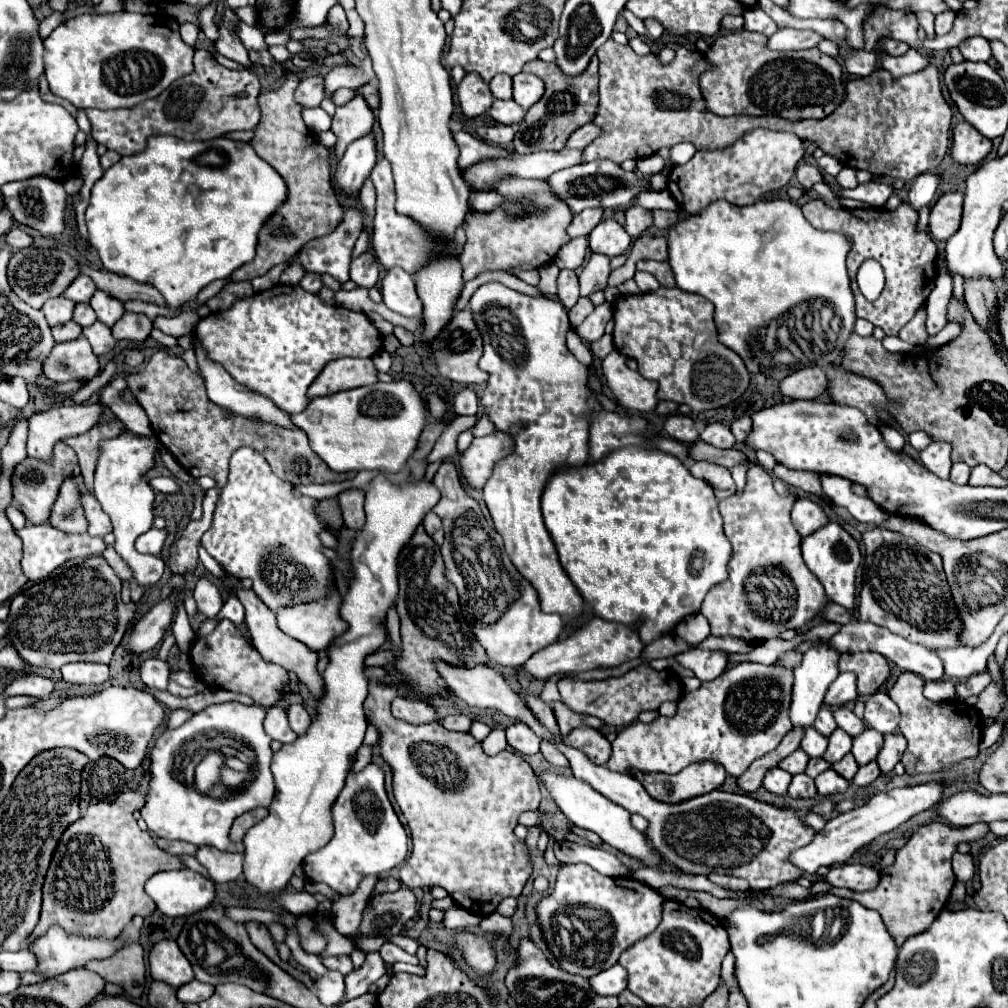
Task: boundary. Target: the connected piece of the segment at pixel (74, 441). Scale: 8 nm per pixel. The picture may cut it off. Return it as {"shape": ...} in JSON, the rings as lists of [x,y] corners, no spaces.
{"shape":[[[121,422],[97,424],[97,426],[91,428],[89,432],[65,440],[65,444],[71,446],[71,448],[77,452],[79,468],[81,468],[85,486],[87,486],[87,490],[89,490],[91,494],[93,494],[93,472],[95,472],[95,464],[97,464],[97,458],[99,458],[99,442],[119,436],[121,430],[123,430],[123,424],[121,424]]]}

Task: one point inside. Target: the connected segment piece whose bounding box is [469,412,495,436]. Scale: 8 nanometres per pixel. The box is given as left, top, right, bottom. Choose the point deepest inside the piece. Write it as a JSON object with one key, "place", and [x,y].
{"place":[483,426]}

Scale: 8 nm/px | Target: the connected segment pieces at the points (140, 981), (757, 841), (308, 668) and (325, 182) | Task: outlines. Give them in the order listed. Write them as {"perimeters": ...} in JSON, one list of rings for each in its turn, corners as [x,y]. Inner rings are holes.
{"perimeters":[[[[129,942],[105,960],[91,960],[87,970],[97,972],[103,980],[121,986],[131,998],[139,998],[145,986],[145,960],[139,942]]],[[[557,738],[557,744],[559,744],[559,750],[567,756],[571,770],[573,770],[573,776],[577,780],[591,784],[605,798],[623,806],[631,814],[641,814],[649,822],[645,834],[651,840],[653,848],[659,852],[659,856],[663,856],[663,860],[667,860],[667,864],[683,870],[683,872],[689,872],[689,874],[709,876],[709,872],[715,872],[715,874],[745,878],[749,882],[751,890],[773,888],[781,882],[799,880],[803,876],[799,872],[799,868],[795,868],[795,864],[789,862],[791,852],[805,846],[809,840],[813,840],[815,830],[801,820],[801,816],[795,808],[779,808],[779,806],[773,806],[769,802],[755,800],[749,794],[735,794],[735,792],[723,792],[723,790],[713,790],[709,794],[695,796],[695,798],[683,800],[679,804],[663,804],[663,802],[651,798],[647,794],[647,790],[641,786],[641,782],[637,778],[633,778],[631,774],[611,772],[607,766],[599,766],[599,764],[587,760],[587,756],[583,752],[565,746],[563,738]]],[[[237,590],[237,596],[239,600],[243,602],[245,606],[245,624],[251,632],[251,638],[253,638],[253,646],[259,650],[259,654],[263,656],[263,660],[269,660],[269,662],[275,662],[279,666],[283,666],[285,670],[289,672],[295,672],[297,678],[309,688],[309,692],[313,694],[315,700],[319,700],[323,696],[323,676],[321,672],[317,670],[317,654],[313,650],[309,650],[303,642],[299,640],[293,640],[291,636],[283,634],[277,626],[277,618],[275,614],[271,614],[271,610],[255,596],[253,590]]],[[[269,46],[267,50],[275,58],[275,62],[279,62],[285,68],[287,80],[279,90],[259,96],[261,120],[259,120],[259,124],[255,128],[255,136],[249,144],[285,180],[287,200],[277,208],[275,214],[271,214],[271,218],[267,218],[267,224],[263,224],[263,228],[259,232],[255,260],[251,260],[251,262],[243,264],[239,270],[235,270],[231,274],[231,282],[253,280],[257,276],[267,274],[273,266],[293,260],[307,242],[327,236],[343,220],[343,208],[331,186],[331,152],[323,144],[319,144],[315,134],[305,126],[305,122],[301,118],[303,108],[299,104],[295,104],[295,100],[293,100],[293,92],[299,84],[299,78],[285,64],[285,60],[289,58],[289,52],[285,46]]]]}

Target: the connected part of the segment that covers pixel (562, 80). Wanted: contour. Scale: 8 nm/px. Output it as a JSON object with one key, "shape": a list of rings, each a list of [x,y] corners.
{"shape":[[[597,56],[591,58],[591,64],[579,74],[579,76],[563,76],[559,68],[555,68],[555,62],[543,62],[543,60],[531,60],[523,66],[523,72],[535,74],[545,82],[545,94],[539,102],[535,102],[523,122],[519,132],[515,134],[513,148],[515,152],[539,152],[539,150],[561,150],[565,148],[565,140],[571,132],[593,120],[597,110],[597,68],[599,60]]]}

